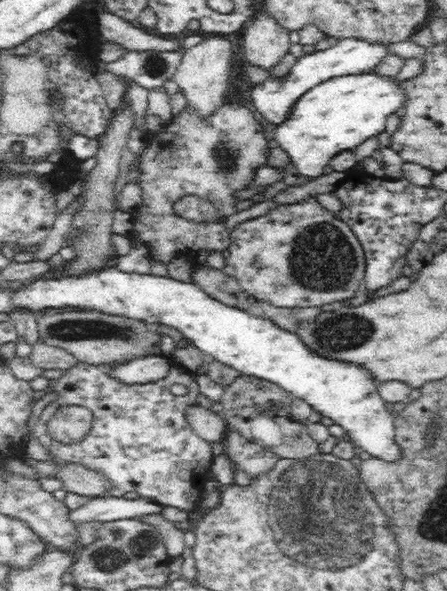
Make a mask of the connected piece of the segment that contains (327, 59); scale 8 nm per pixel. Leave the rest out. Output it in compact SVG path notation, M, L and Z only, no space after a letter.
M346 38L340 39L335 46L327 50L304 54L296 60L296 64L282 78L268 76L264 82L253 85L249 92L252 106L264 120L271 122L272 126L277 125L287 118L292 106L308 90L312 90L312 88L322 85L322 82L327 82L334 78L369 73L372 68L378 66L382 58L388 55L386 48L388 47L370 45L370 43L364 43L364 41L358 41L354 38Z

